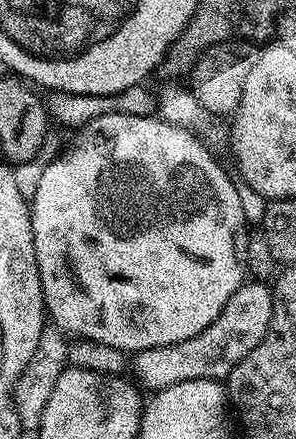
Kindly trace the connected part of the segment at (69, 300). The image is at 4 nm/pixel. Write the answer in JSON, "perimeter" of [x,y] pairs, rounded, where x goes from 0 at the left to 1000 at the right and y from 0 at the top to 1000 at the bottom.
{"perimeter":[[[365,257],[361,264],[324,267],[307,280],[284,282],[253,308],[264,310],[253,312],[236,346],[209,339],[186,364],[149,385],[115,451],[98,456],[122,595],[135,613],[166,733],[179,743],[186,736],[233,768],[338,777],[429,804],[581,786],[635,768],[662,768],[676,749],[730,731],[757,695],[770,695],[770,677],[784,677],[784,667],[797,667],[797,658],[811,658],[824,642],[821,583],[831,576],[838,515],[831,517],[831,481],[818,474],[818,444],[804,437],[807,419],[777,410],[774,394],[723,364],[726,346],[659,301],[561,280],[520,262]]]}

